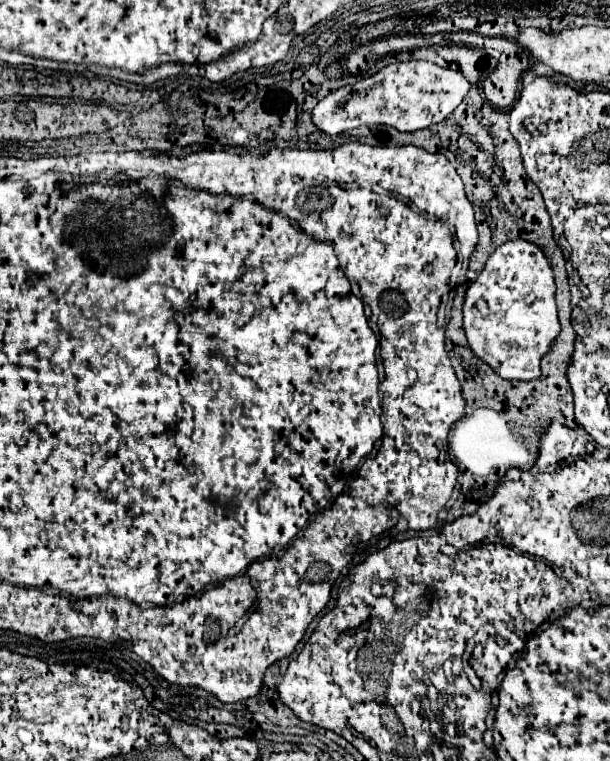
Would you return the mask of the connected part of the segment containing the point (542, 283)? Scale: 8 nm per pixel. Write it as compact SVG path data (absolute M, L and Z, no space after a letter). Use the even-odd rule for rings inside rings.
M508 241L488 259L484 271L468 287L464 331L472 351L502 379L530 381L540 377L540 359L560 333L554 301L554 275L542 249L530 241Z

